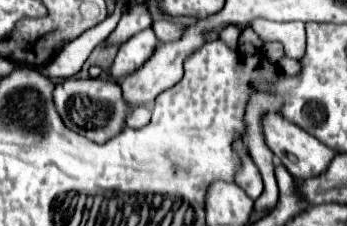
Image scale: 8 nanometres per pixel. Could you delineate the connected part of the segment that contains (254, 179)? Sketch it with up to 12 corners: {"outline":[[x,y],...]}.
{"outline":[[235,138],[233,150],[241,158],[235,184],[249,198],[263,192],[259,168],[253,164],[245,142]]}

